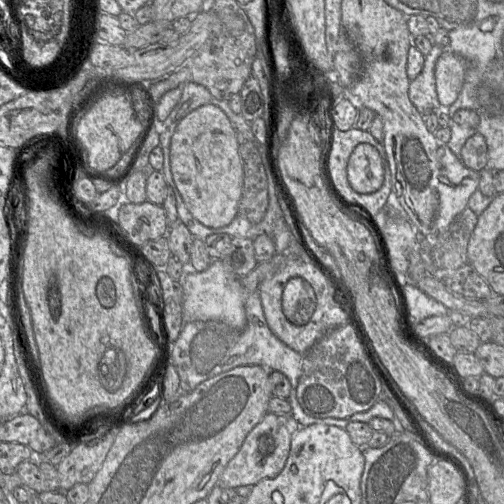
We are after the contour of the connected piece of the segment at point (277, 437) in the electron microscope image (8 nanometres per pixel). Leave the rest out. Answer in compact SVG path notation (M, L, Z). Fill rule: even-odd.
M267 412L262 420L245 438L240 450L228 463L217 485L235 489L239 486L253 485L263 479L275 478L285 467L288 459L292 436L300 428L292 415Z

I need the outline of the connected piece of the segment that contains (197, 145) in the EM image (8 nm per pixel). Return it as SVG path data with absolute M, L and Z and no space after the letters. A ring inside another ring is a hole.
M211 103L203 105L178 123L170 142L170 166L186 207L204 226L224 227L238 215L244 170L236 130L219 107Z

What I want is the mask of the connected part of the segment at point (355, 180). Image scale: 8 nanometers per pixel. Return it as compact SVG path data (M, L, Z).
M359 143L353 149L347 164L347 179L358 194L371 194L384 182L382 158L378 150L369 143Z

